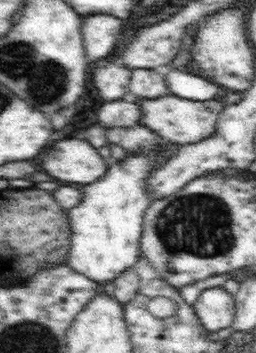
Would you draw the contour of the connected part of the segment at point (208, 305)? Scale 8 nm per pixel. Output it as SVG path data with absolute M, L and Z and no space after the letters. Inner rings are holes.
M214 286L201 291L194 301L198 319L206 331L218 331L233 325L235 318L235 297L223 286Z

